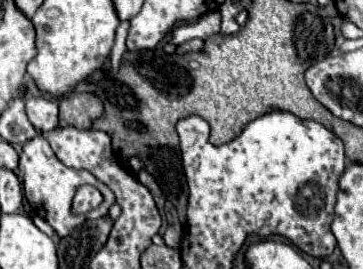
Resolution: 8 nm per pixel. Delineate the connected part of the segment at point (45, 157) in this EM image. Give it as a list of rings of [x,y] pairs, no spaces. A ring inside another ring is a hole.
[[[38,134],[36,138],[32,138],[30,142],[24,144],[24,150],[20,154],[20,172],[22,172],[22,188],[24,188],[26,200],[36,210],[36,214],[40,218],[44,218],[56,230],[56,234],[60,238],[68,236],[68,232],[74,230],[84,220],[94,220],[94,218],[106,216],[108,208],[114,204],[114,194],[106,184],[98,182],[98,178],[94,178],[94,174],[90,174],[88,170],[74,170],[74,168],[64,166],[42,134]],[[84,184],[96,186],[102,192],[104,200],[102,200],[102,204],[98,208],[94,208],[94,210],[90,210],[86,214],[72,214],[72,198],[74,198],[76,190],[80,186],[84,186]]]

